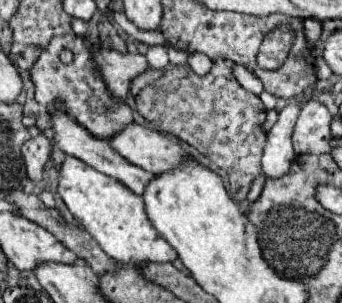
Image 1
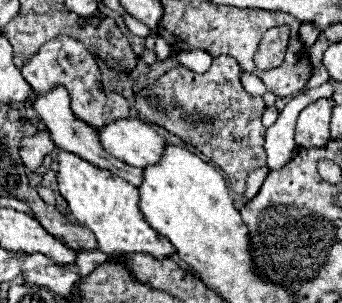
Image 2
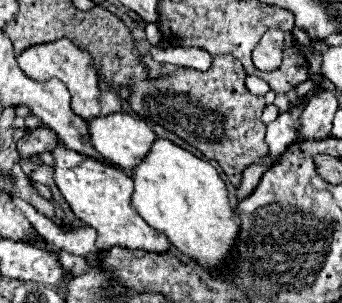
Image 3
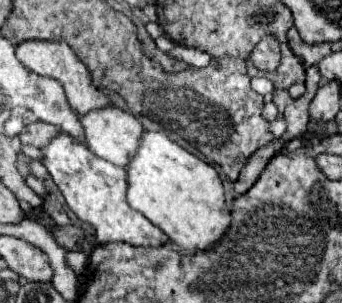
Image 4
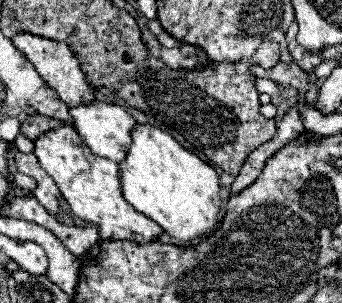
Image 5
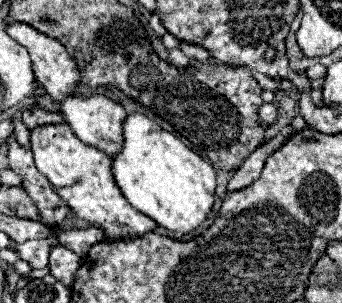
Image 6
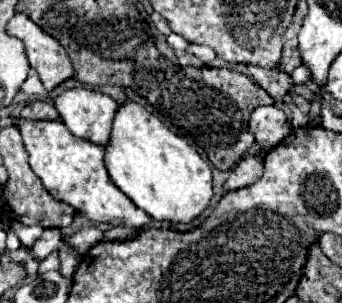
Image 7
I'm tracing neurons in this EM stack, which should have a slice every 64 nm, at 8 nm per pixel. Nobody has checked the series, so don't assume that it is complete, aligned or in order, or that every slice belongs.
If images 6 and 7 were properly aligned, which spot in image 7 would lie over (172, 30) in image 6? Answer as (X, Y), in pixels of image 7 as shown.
(172, 30)

